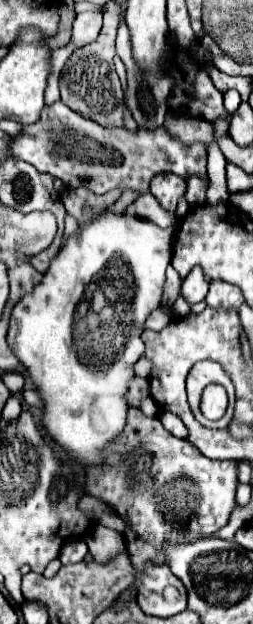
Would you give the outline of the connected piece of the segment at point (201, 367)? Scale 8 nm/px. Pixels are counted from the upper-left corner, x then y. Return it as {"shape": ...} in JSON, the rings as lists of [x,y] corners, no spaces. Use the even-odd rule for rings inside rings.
{"shape":[[[198,362],[192,366],[190,374],[188,374],[188,402],[190,402],[190,408],[192,408],[192,414],[194,418],[206,426],[206,428],[226,428],[234,416],[234,384],[232,380],[226,376],[226,372],[220,368],[220,364],[214,364],[214,362]],[[208,384],[222,384],[226,390],[228,390],[228,398],[230,398],[230,404],[228,404],[228,410],[226,410],[226,416],[222,420],[216,420],[216,422],[210,422],[202,416],[200,412],[200,394],[202,390],[208,386]]]}

